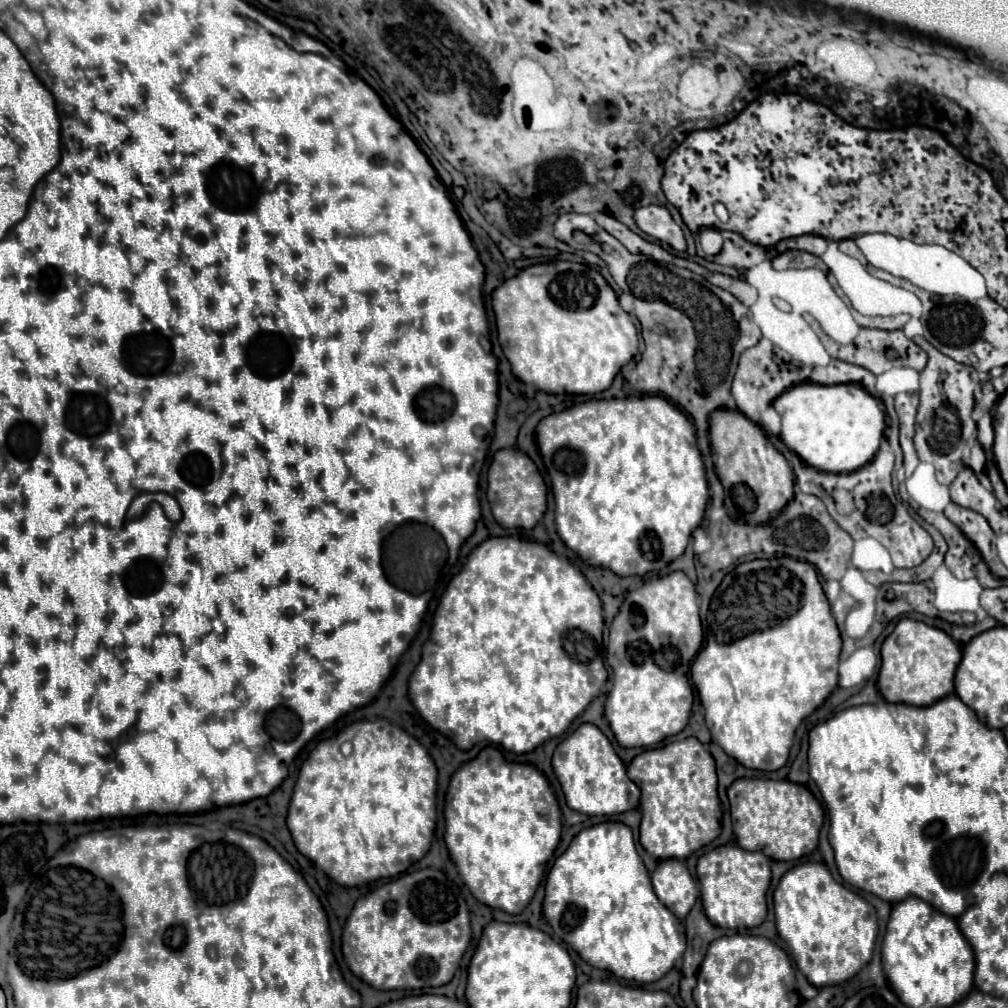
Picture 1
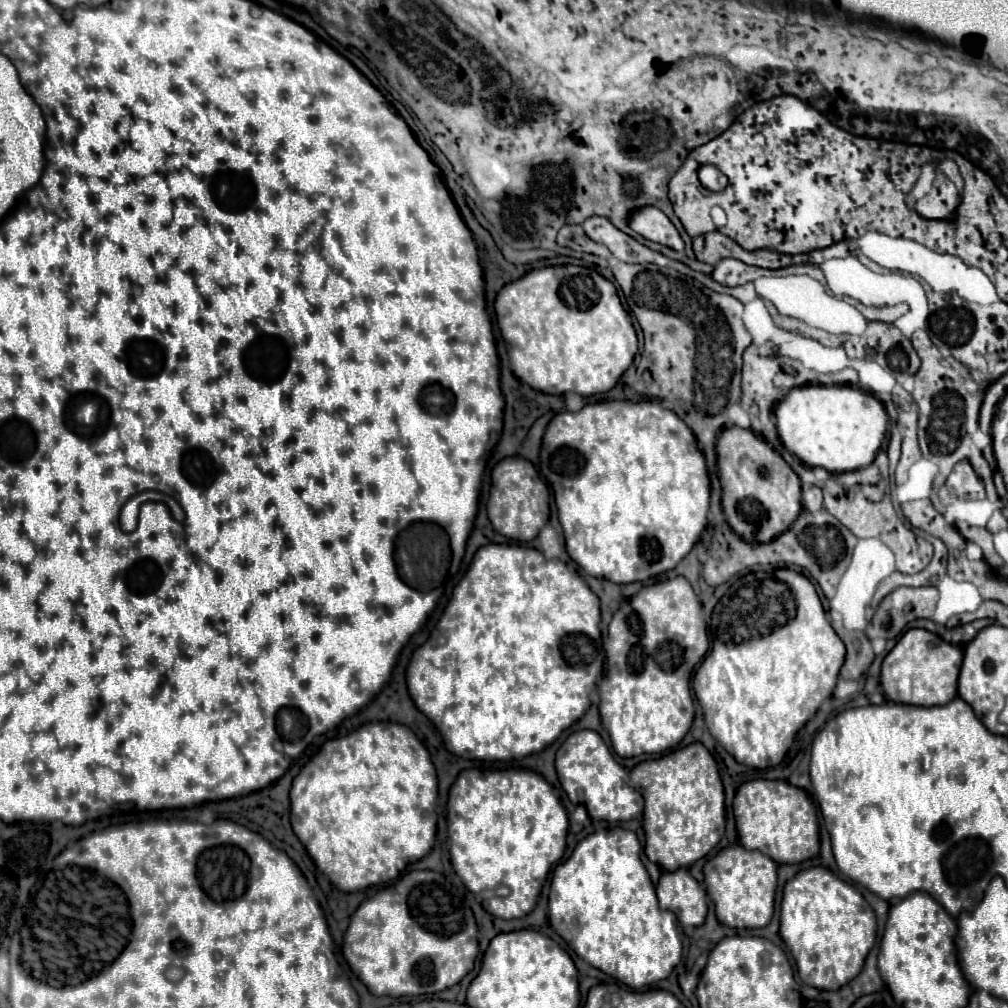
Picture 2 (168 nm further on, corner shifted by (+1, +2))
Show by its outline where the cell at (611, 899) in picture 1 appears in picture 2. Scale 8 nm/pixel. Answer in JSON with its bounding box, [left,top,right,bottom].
[548,828,682,988]

